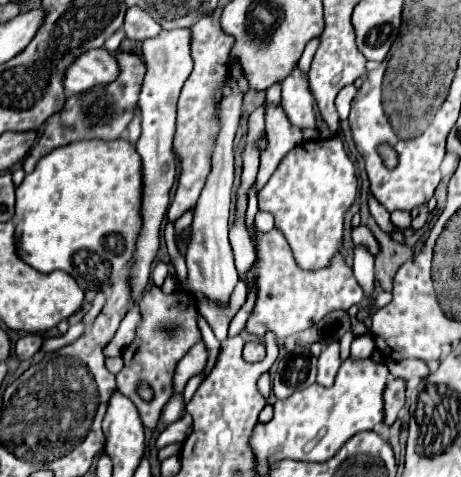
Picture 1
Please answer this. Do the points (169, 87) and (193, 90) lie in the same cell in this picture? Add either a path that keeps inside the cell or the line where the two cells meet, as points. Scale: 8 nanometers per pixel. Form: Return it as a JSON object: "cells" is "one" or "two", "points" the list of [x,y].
{"cells":"two","points":[[177,157],[173,151],[177,103],[181,89],[193,70],[191,27]]}

